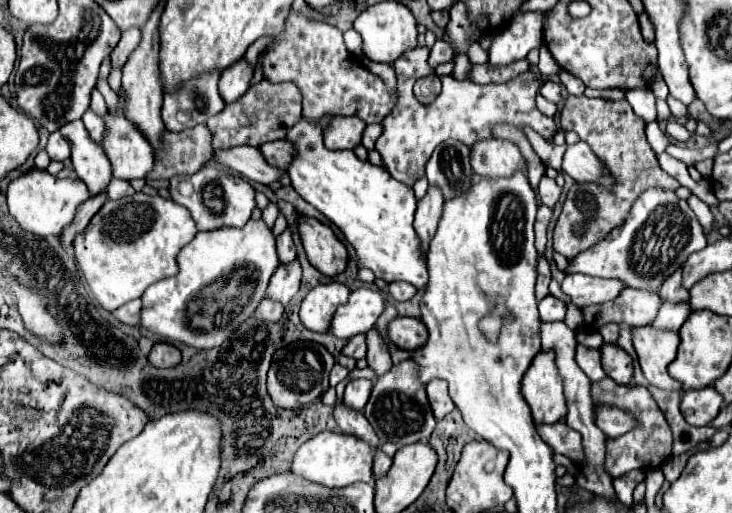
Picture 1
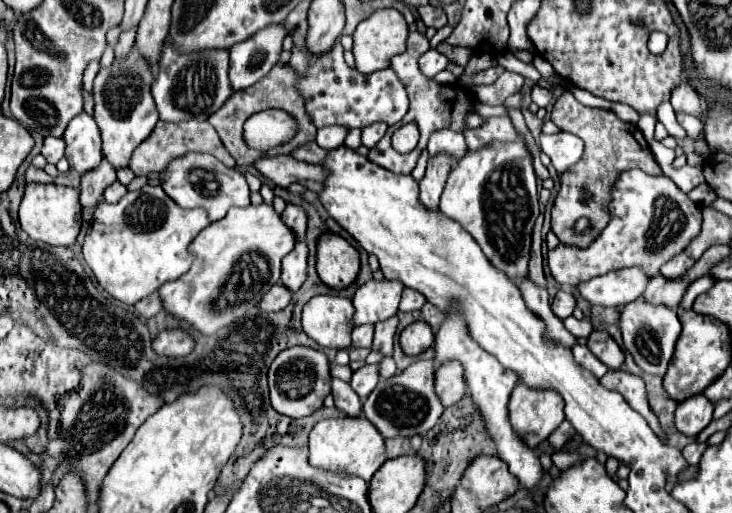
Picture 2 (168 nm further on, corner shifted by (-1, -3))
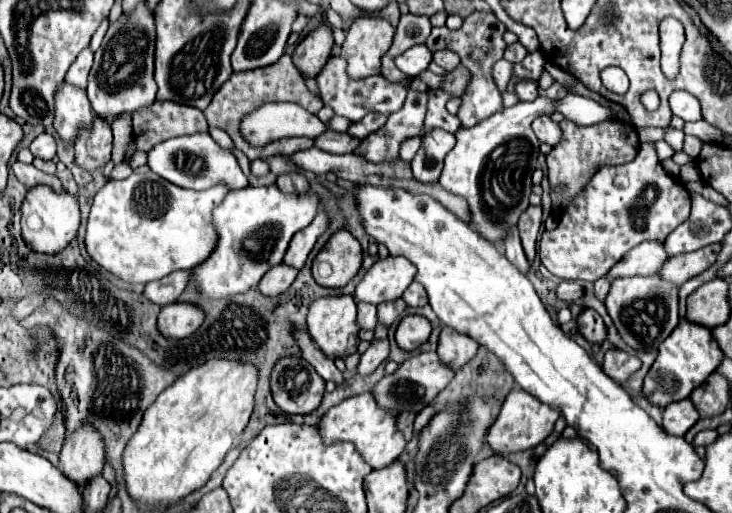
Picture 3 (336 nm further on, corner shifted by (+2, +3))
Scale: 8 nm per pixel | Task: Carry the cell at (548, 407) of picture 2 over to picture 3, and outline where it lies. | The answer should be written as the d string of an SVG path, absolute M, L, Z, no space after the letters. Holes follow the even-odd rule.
M512 389L500 409L496 423L490 427L486 441L500 455L526 451L526 449L536 447L538 443L542 443L554 431L554 423L558 417L560 417L560 411L552 409L550 405L540 403L536 397L532 397L524 389Z

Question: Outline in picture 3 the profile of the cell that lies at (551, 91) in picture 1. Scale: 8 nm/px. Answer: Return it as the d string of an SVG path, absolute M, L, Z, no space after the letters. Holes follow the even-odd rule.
M524 79L524 81L518 81L516 83L514 93L516 93L516 97L520 101L534 101L538 97L538 85L536 85L536 81Z

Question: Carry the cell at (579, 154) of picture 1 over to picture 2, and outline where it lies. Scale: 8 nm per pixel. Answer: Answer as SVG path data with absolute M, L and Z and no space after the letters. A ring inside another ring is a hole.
M563 131L557 135L541 135L539 147L551 157L557 173L565 173L583 157L583 141L577 135L569 135Z

